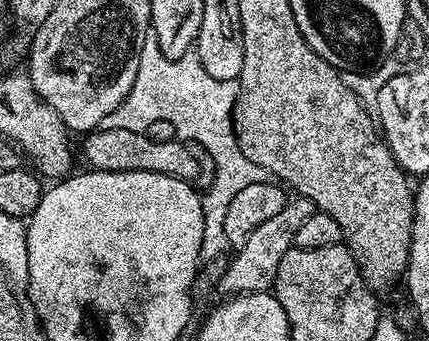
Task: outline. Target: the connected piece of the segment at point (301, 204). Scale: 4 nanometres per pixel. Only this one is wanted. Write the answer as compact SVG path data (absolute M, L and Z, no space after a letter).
M294 195L287 200L283 209L272 215L272 219L264 219L264 223L260 223L260 227L256 227L256 231L252 231L252 235L248 235L246 242L231 256L230 266L220 286L221 292L233 295L265 293L273 290L280 259L284 259L284 255L288 255L288 251L294 248L296 230L308 220L308 215L314 212L316 212L314 205L307 197Z

